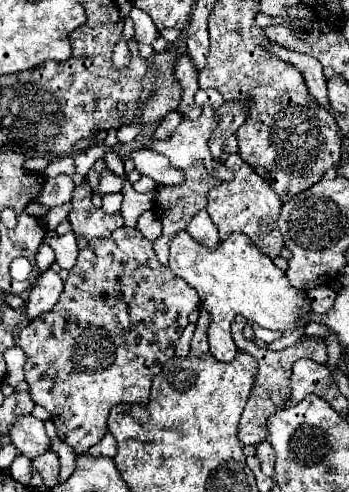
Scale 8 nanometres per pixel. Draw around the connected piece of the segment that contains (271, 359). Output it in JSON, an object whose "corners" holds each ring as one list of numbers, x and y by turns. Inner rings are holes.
{"corners":[[236,316,234,324,232,324,232,338,234,338,238,350,242,350,242,352,246,352,246,354,256,358,256,362,258,362,258,378,256,378,252,396,250,396,250,400,248,400,244,412,242,412,240,426,238,426,238,438,240,438,242,444,258,444,258,442,266,440,266,420,274,412,278,412,278,408,284,408,288,398,290,398,290,372,292,372,292,364,296,360,300,360,300,358,310,358,314,362,326,362,328,356,326,356,326,342,322,338,318,338,318,336,304,336,292,348,272,352,268,348,260,348,254,342,246,340,242,336,244,326,246,326,246,318]]}

